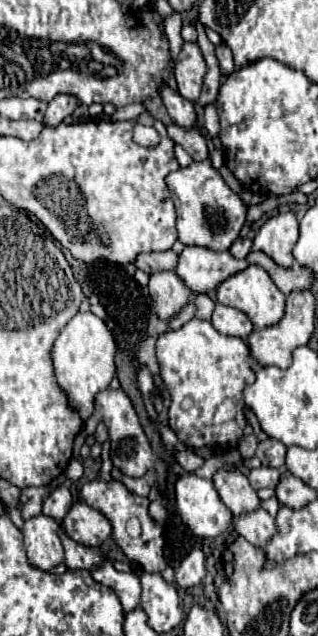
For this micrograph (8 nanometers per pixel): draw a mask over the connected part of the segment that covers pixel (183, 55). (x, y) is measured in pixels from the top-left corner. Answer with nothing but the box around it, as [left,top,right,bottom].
[175,43,207,103]

